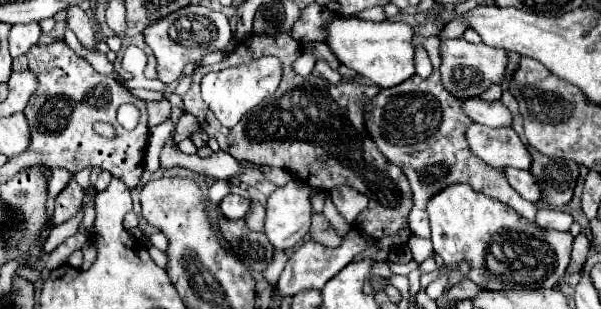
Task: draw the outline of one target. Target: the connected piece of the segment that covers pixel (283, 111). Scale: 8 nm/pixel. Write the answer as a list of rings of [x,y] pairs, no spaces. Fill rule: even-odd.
[[[281,33],[279,37],[263,37],[253,35],[247,41],[239,43],[237,49],[213,67],[197,67],[193,87],[183,97],[185,107],[193,107],[193,115],[199,119],[199,125],[207,131],[209,137],[215,137],[219,147],[233,155],[235,159],[245,159],[249,163],[281,167],[291,175],[297,175],[303,183],[311,187],[329,189],[333,185],[351,185],[363,195],[369,197],[369,207],[357,217],[355,225],[369,237],[397,237],[397,233],[407,227],[407,215],[413,207],[411,189],[407,177],[399,167],[389,163],[373,139],[365,131],[365,119],[361,113],[363,103],[377,95],[381,89],[371,83],[361,81],[341,81],[337,85],[325,83],[325,79],[317,79],[317,75],[301,77],[293,71],[295,59],[301,55],[301,47],[289,33]],[[261,55],[275,55],[283,61],[283,85],[287,91],[275,93],[265,101],[263,109],[257,113],[249,113],[243,117],[237,127],[227,129],[217,123],[217,117],[205,107],[205,101],[199,93],[199,83],[205,73],[221,71],[231,65],[239,65],[249,59],[257,59]],[[319,157],[323,161],[319,173]]]

